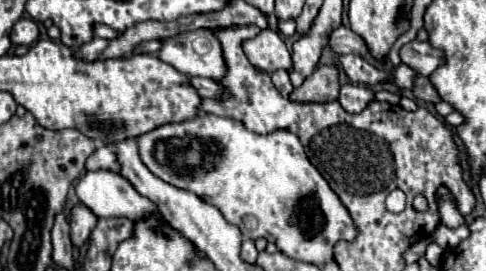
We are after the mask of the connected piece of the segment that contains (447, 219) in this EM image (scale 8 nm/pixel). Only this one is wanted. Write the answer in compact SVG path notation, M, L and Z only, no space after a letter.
M442 189L442 193L438 193L438 197L442 197L442 201L438 201L438 213L442 217L442 223L446 227L464 225L464 217L462 217L462 213L458 213L458 205L454 205L454 197L450 197L450 193L446 193L446 189Z

